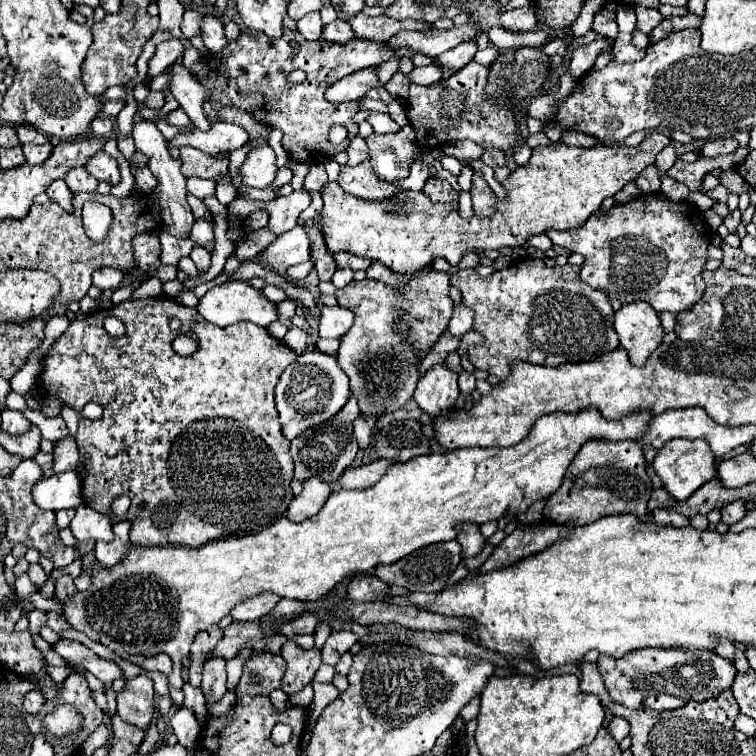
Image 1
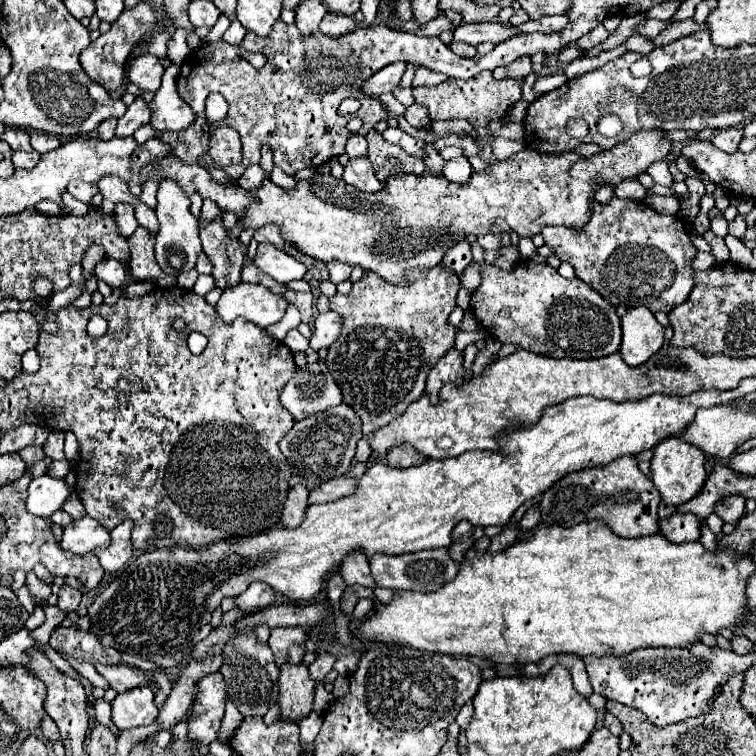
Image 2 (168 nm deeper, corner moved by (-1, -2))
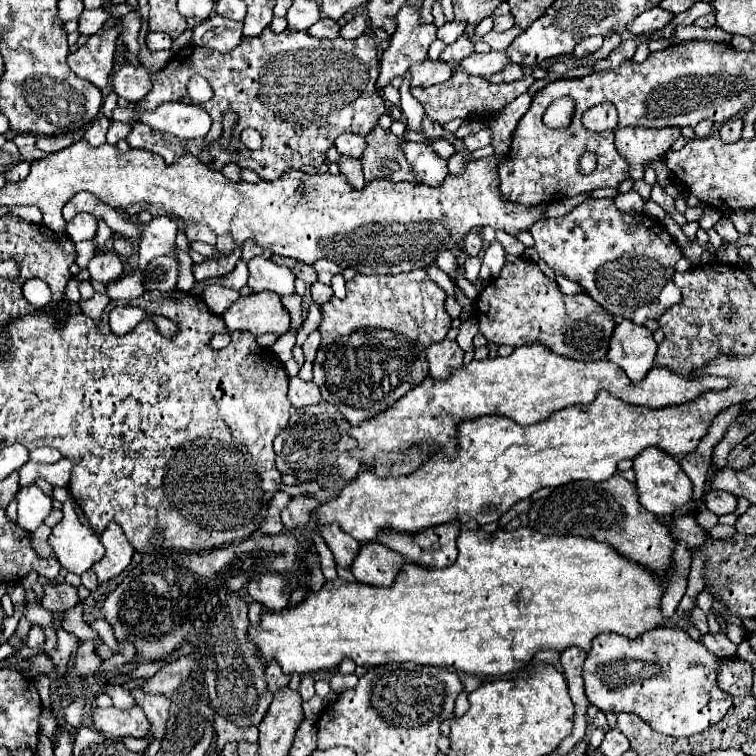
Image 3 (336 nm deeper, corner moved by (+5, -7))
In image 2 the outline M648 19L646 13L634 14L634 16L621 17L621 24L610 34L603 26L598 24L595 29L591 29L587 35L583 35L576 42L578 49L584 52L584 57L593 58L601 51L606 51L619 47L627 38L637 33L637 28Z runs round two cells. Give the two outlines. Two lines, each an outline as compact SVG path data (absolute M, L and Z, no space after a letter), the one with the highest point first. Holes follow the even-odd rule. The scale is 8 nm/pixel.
M646 13L634 14L634 16L621 17L621 24L617 26L616 30L607 37L607 41L603 41L598 44L592 50L588 50L584 53L584 57L593 58L598 54L601 54L601 51L606 51L619 47L620 44L623 44L627 38L633 36L637 33L637 28L648 19Z
M602 23L598 24L596 28L591 29L591 32L588 32L587 35L583 35L582 38L579 38L575 44L578 49L581 49L581 51L585 53L603 41L607 41L607 37L609 37L610 33L603 26Z

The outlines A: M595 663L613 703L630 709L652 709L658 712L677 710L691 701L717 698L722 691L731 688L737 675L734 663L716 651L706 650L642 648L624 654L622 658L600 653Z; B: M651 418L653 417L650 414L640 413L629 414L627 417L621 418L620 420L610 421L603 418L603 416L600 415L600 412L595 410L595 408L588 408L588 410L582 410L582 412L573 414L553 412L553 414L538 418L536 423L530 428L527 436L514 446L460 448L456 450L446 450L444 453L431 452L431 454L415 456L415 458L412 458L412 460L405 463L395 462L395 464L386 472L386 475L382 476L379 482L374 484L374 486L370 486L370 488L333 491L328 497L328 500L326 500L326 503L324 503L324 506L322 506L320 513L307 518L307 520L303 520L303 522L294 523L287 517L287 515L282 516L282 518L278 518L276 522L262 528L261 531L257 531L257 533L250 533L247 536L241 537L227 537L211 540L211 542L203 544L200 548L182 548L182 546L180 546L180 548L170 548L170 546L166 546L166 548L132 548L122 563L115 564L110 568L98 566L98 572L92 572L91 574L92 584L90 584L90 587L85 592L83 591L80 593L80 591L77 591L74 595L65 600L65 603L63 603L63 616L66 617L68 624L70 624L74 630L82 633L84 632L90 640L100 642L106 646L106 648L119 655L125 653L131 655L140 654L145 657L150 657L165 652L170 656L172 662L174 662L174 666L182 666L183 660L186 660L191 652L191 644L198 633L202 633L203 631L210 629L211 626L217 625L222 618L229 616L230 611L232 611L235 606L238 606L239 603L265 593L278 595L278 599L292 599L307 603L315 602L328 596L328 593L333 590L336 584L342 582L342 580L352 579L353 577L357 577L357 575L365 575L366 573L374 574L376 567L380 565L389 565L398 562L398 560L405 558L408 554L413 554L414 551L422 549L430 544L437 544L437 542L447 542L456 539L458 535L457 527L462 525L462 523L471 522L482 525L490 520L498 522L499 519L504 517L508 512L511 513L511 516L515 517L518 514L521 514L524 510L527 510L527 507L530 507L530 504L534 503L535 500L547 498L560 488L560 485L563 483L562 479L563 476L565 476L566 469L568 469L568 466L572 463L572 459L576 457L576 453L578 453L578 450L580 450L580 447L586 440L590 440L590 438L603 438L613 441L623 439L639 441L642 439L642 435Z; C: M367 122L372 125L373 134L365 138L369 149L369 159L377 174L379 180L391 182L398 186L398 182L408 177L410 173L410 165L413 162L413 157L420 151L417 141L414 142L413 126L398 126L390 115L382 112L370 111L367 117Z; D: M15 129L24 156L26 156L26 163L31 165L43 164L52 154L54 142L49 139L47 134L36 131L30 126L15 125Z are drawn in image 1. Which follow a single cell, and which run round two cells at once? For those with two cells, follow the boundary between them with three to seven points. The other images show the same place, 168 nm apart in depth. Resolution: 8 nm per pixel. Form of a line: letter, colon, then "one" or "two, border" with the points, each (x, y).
A: one
B: one
C: two, border (401, 128), (387, 133), (374, 133)
D: two, border (49, 140), (44, 143), (29, 142), (22, 145)

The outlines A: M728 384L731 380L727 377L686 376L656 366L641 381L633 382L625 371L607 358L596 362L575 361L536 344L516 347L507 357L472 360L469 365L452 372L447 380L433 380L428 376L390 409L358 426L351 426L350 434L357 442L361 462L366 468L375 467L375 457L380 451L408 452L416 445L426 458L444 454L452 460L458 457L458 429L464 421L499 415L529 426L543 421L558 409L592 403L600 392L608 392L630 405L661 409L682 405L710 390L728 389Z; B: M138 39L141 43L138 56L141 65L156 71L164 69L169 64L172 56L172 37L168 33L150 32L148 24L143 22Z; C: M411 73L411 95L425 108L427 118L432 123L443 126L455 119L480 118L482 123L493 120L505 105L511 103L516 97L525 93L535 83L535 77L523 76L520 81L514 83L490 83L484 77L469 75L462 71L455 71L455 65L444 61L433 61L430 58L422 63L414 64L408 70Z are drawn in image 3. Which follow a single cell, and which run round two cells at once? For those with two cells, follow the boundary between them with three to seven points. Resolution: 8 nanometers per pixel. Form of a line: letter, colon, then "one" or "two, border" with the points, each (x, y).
A: one
B: two, border (149, 31), (145, 35), (145, 44), (151, 51), (169, 50)
C: two, border (454, 70), (446, 80), (440, 83), (411, 88)

